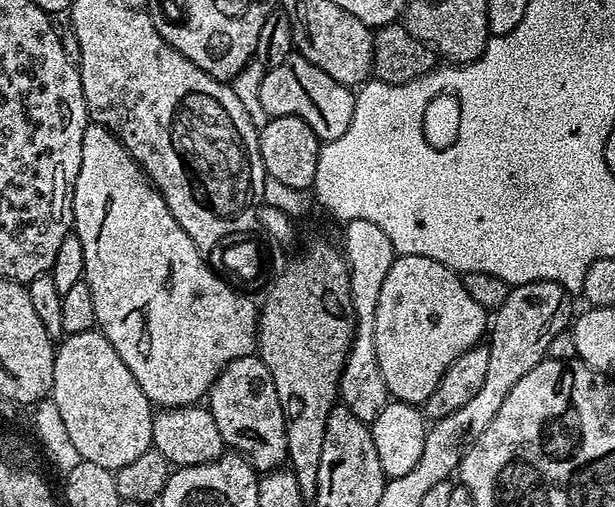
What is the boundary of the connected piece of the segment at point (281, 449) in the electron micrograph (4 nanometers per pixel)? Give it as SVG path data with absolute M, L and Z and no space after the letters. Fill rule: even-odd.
M259 355L231 360L212 381L206 397L206 407L218 422L218 434L231 451L245 457L257 473L279 469L288 458L288 439L284 411L274 390L274 378L260 361Z

